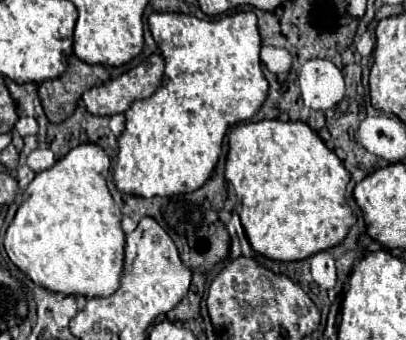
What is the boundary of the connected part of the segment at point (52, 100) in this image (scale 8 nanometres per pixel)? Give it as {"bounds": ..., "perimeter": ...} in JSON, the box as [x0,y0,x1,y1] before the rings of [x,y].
{"bounds":[39,55,109,123],"perimeter":[[[75,55],[69,59],[65,75],[43,81],[39,85],[41,105],[51,123],[61,123],[73,115],[83,91],[109,79],[109,71],[103,65],[87,65]]]}

